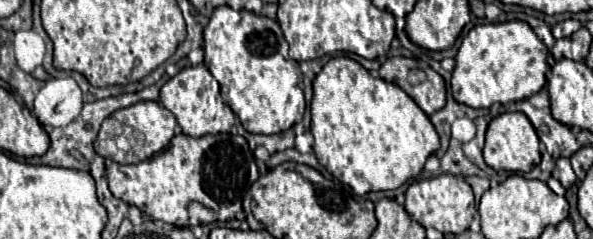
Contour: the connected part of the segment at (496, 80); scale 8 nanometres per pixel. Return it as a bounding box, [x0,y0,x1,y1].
[451,20,547,108]

